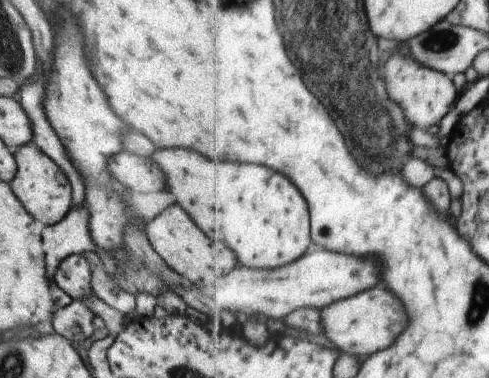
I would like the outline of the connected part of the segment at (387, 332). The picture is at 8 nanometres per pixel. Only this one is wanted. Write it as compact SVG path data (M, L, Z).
M384 286L336 302L323 310L323 328L326 336L344 352L356 356L372 356L384 348L390 348L396 338L406 330L408 314L402 300Z

